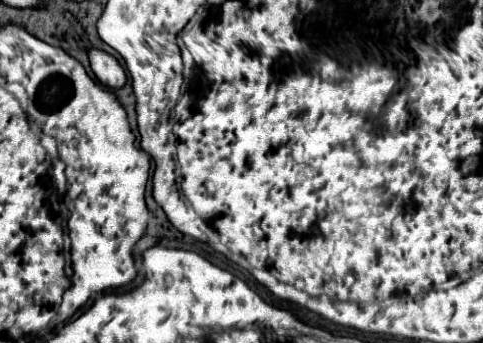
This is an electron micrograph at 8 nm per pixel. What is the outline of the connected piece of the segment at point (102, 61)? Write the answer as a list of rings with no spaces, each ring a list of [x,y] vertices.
[[[91,49],[89,61],[91,61],[91,69],[93,69],[93,73],[95,73],[95,77],[99,79],[101,85],[111,87],[111,89],[121,89],[125,85],[127,75],[125,75],[123,67],[117,63],[115,57],[107,55],[105,51]]]

